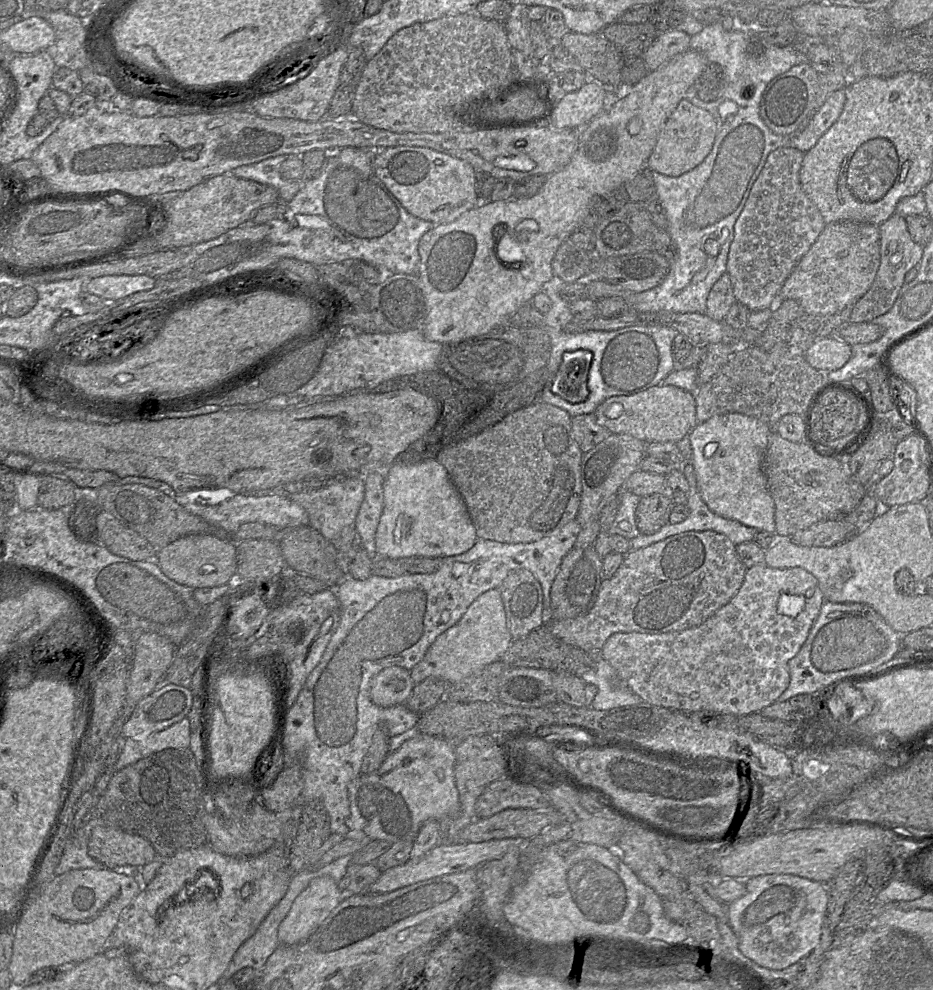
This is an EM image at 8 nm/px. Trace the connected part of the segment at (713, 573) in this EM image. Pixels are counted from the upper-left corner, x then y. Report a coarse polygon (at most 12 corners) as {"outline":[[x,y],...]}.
{"outline":[[712,530],[629,550],[588,613],[545,625],[600,651],[614,633],[682,631],[746,570]]}

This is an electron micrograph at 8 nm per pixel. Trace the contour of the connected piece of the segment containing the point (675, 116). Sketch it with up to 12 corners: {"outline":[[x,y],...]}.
{"outline":[[683,98],[647,166],[680,176],[704,161],[713,115]]}

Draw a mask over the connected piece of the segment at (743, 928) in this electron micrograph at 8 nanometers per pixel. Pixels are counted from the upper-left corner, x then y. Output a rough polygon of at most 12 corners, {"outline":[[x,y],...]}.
{"outline":[[746,881],[729,903],[740,951],[785,969],[820,943],[826,883]]}

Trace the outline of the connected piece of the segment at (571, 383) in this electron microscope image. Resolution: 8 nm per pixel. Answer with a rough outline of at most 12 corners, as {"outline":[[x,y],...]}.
{"outline":[[588,350],[565,352],[552,392],[571,404],[589,396]]}

